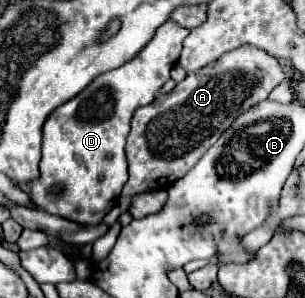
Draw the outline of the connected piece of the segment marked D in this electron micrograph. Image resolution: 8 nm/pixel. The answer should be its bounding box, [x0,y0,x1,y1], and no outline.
[19,21,191,223]

